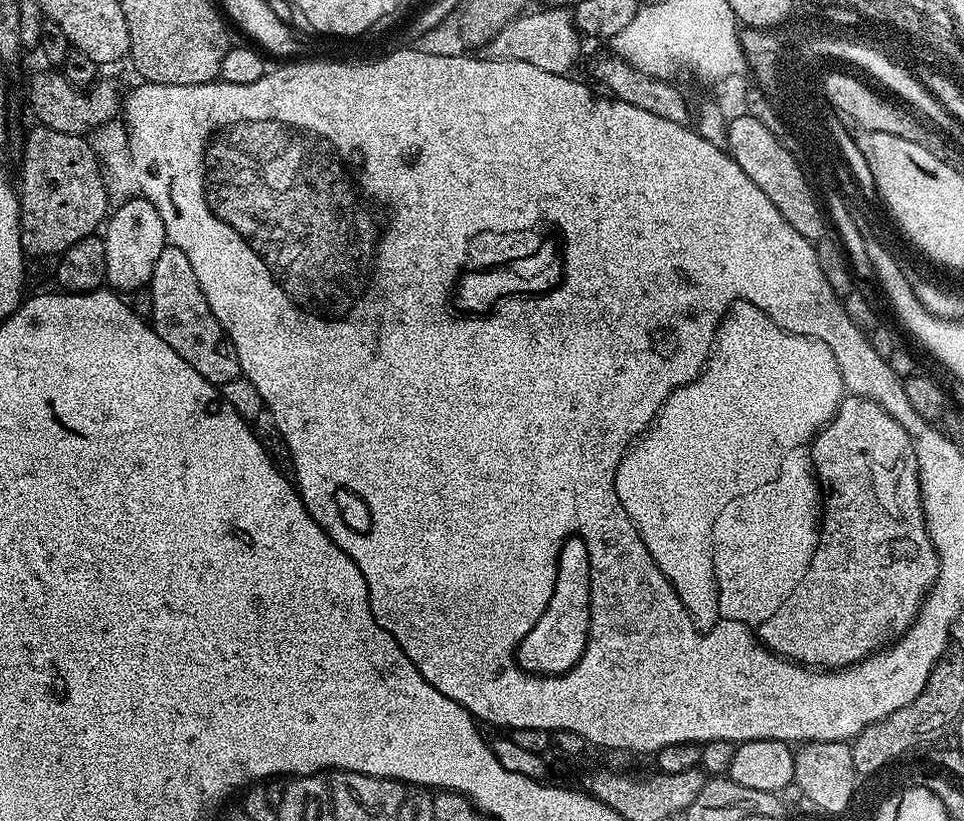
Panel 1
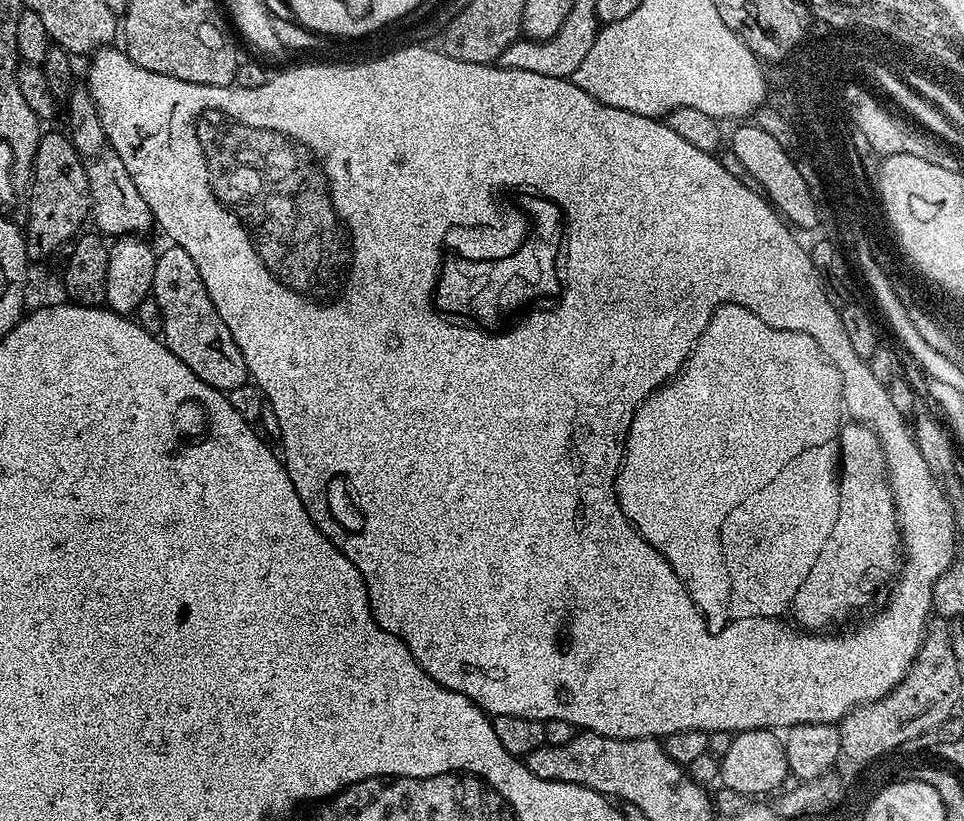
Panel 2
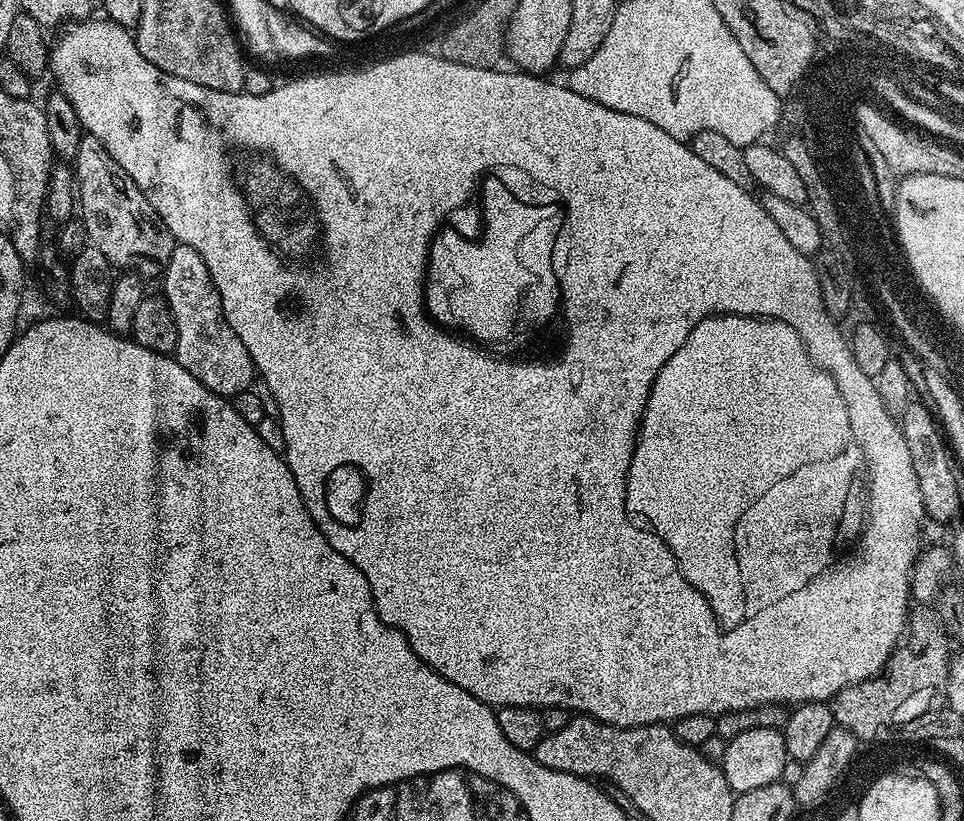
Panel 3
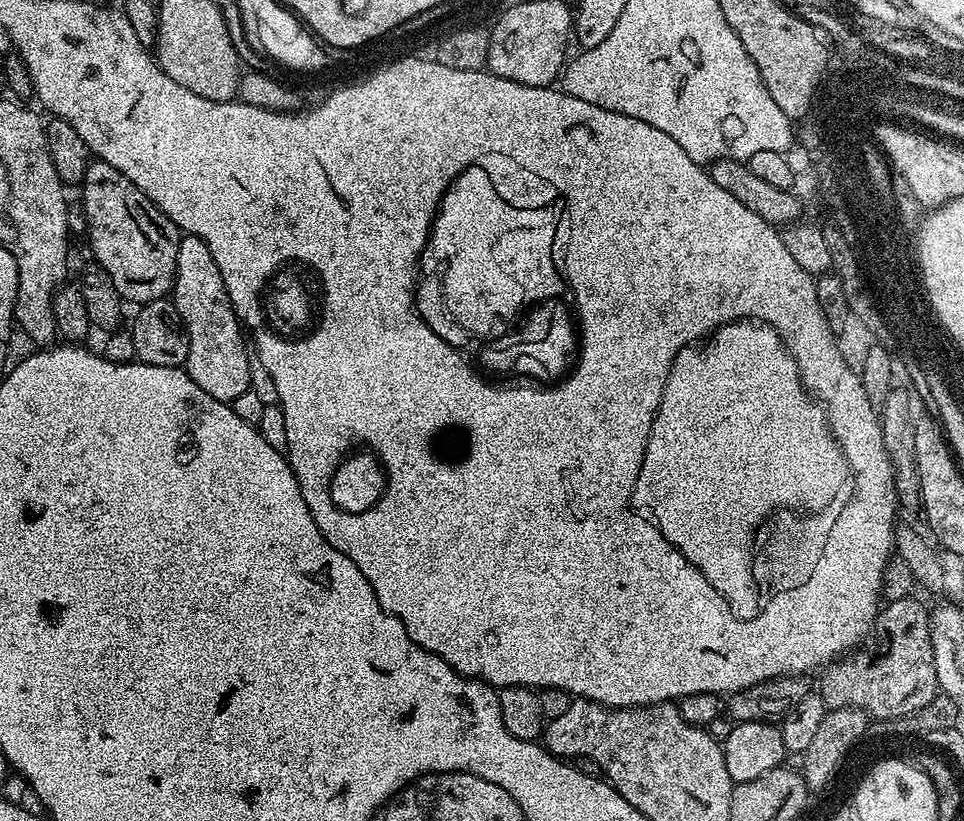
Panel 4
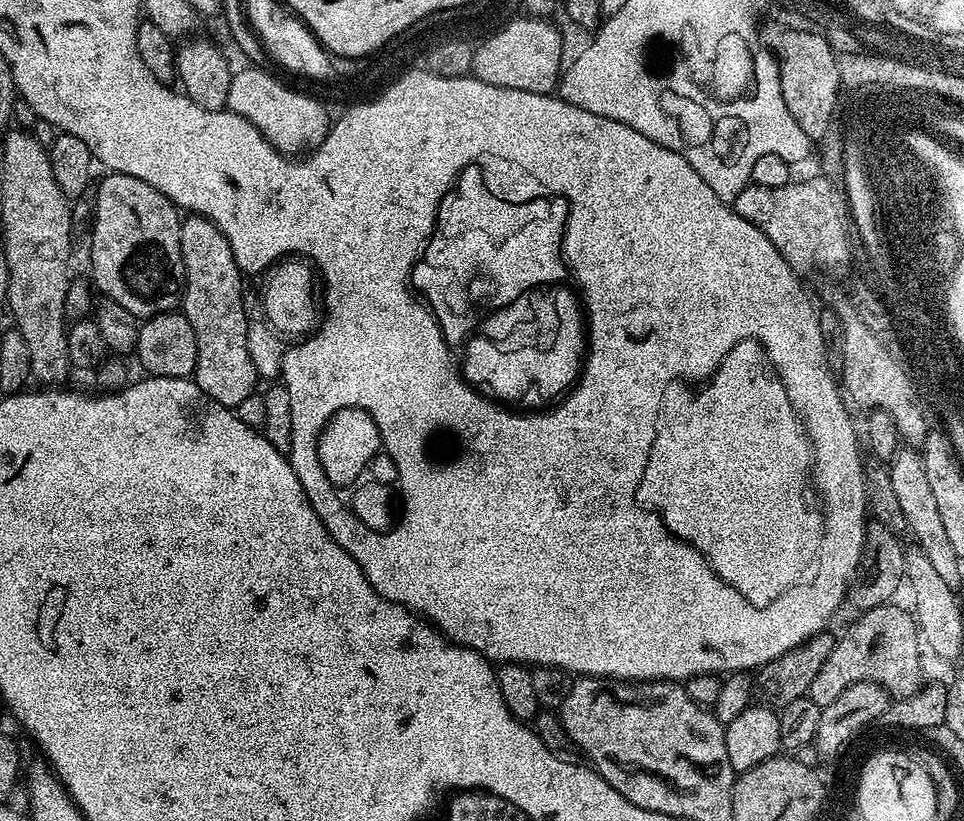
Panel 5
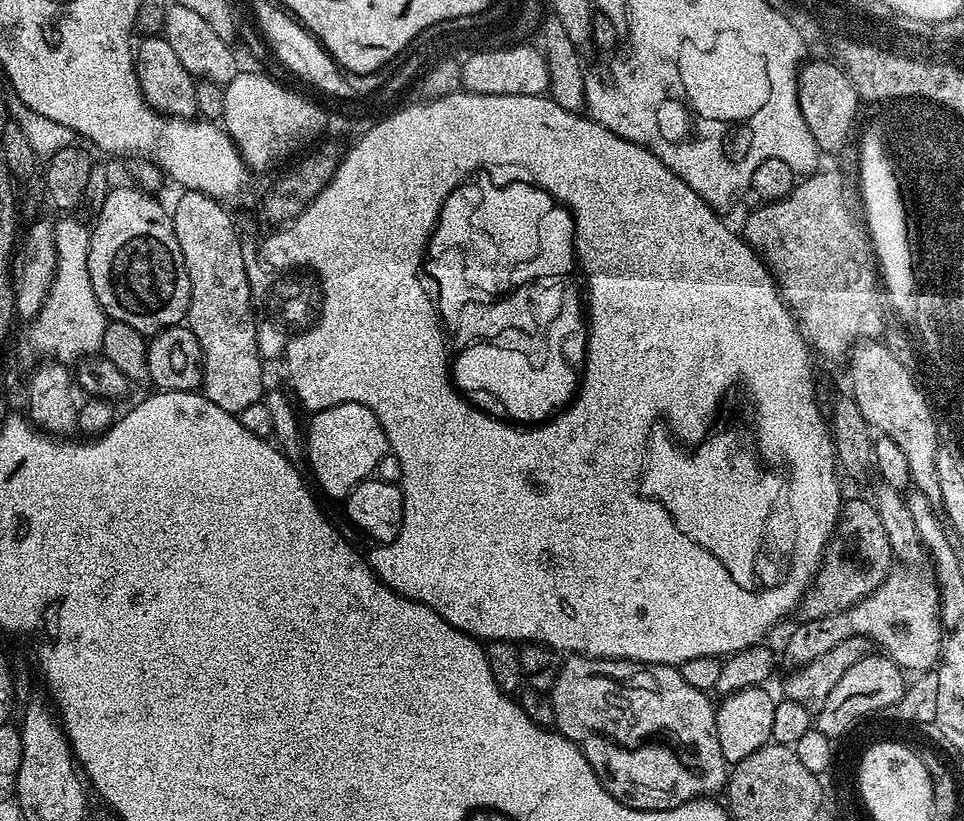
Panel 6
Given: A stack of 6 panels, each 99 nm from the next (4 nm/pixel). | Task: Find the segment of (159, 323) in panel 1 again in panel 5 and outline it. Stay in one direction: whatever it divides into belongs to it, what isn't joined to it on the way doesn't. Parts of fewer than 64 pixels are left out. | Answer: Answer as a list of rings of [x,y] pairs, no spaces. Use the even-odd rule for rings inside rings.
[[[192,214],[181,223],[180,249],[184,263],[182,311],[190,326],[194,326],[194,338],[198,342],[196,385],[214,398],[214,402],[235,410],[238,402],[254,395],[258,383],[254,363],[247,353],[247,318],[243,310],[245,277],[234,262],[234,250],[230,250],[230,242],[226,242],[222,230],[204,216]]]

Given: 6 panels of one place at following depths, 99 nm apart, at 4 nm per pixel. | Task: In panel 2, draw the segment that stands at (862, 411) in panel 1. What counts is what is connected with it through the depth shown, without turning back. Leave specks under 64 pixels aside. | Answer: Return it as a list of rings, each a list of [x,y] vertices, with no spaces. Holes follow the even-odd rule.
[[[855,422],[841,427],[838,479],[838,522],[834,522],[830,538],[826,538],[826,546],[822,554],[818,554],[818,562],[814,562],[810,575],[790,605],[791,619],[804,630],[829,629],[826,627],[870,607],[876,595],[893,583],[902,564],[902,533],[898,527],[896,499],[892,496],[884,450],[875,430]]]

